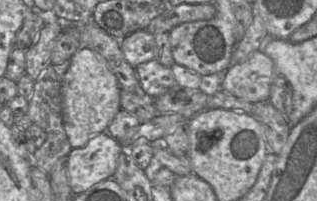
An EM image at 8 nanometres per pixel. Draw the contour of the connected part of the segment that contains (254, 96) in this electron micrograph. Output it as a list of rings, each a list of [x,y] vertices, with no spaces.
[[[256,50],[226,70],[220,89],[252,104],[268,101],[276,75],[272,59],[263,51]]]

